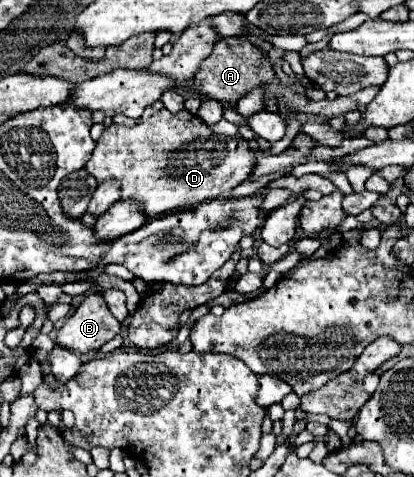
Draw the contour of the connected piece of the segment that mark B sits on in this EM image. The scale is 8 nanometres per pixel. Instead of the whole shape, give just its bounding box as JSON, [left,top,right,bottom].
[57,293,121,353]

